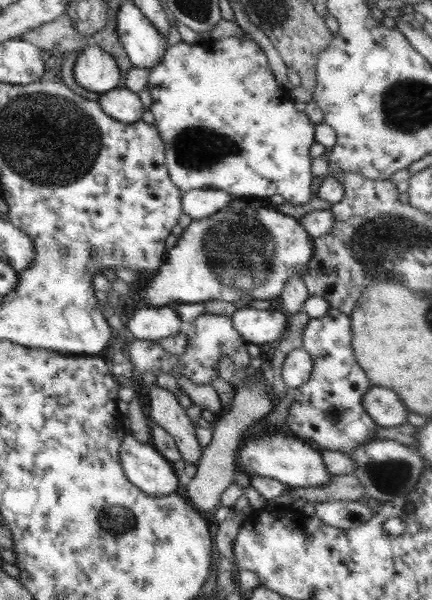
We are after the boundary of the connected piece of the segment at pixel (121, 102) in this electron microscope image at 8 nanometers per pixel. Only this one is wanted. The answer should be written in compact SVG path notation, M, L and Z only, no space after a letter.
M121 86L97 97L104 113L118 121L134 123L142 119L144 109L140 98L127 87Z

